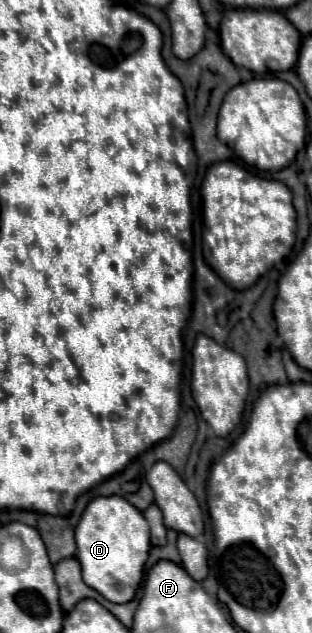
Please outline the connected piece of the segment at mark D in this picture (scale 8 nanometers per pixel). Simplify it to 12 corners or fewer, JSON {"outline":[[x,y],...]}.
{"outline":[[95,497],[75,527],[83,581],[131,601],[151,549],[143,513]]}

